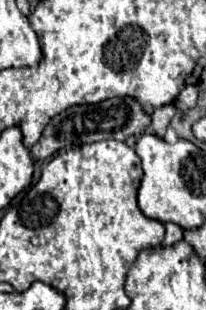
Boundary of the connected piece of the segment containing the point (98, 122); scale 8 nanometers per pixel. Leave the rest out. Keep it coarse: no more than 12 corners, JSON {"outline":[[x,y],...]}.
{"outline":[[132,98],[72,106],[30,148],[46,160],[74,144],[124,142],[150,128]]}

